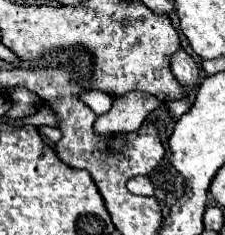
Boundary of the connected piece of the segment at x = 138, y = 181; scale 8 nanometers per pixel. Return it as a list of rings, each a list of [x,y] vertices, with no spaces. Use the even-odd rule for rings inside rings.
[[[133,176],[127,182],[127,188],[129,188],[129,192],[133,192],[137,196],[153,196],[153,192],[155,192],[149,176]]]

